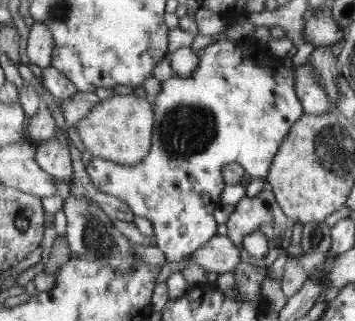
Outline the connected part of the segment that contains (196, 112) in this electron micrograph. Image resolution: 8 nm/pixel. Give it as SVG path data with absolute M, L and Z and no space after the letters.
M229 40L209 44L200 50L199 57L201 66L193 76L176 75L165 81L162 93L155 99L157 123L149 156L135 165L121 165L101 157L95 157L91 165L87 165L95 187L126 202L139 217L152 221L155 241L166 254L167 261L183 261L218 235L215 211L223 206L226 166L239 164L251 177L265 179L282 142L305 114L299 102L295 71L289 71L279 61L263 61L259 63L261 67L257 67L249 51L241 51L237 42Z

